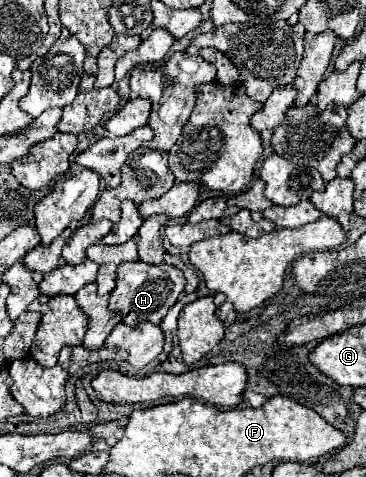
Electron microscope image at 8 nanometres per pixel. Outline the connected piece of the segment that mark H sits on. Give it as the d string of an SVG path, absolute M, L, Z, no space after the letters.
M123 262L117 270L117 286L111 292L109 308L117 312L123 318L123 324L141 324L141 322L153 322L159 324L167 310L177 302L179 294L185 288L185 276L177 266L169 264L143 264L137 262Z

